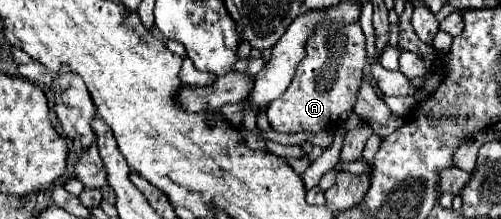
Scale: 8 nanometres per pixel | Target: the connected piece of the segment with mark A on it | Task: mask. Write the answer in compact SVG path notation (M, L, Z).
M359 22L355 24L323 24L307 40L307 56L285 94L271 102L267 118L277 132L321 132L337 126L341 114L351 112L363 82L365 38Z

